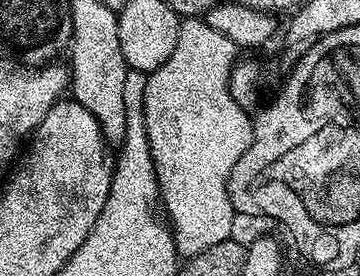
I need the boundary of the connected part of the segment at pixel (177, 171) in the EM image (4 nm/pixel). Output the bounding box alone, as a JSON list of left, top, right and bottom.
[145,18,255,259]

